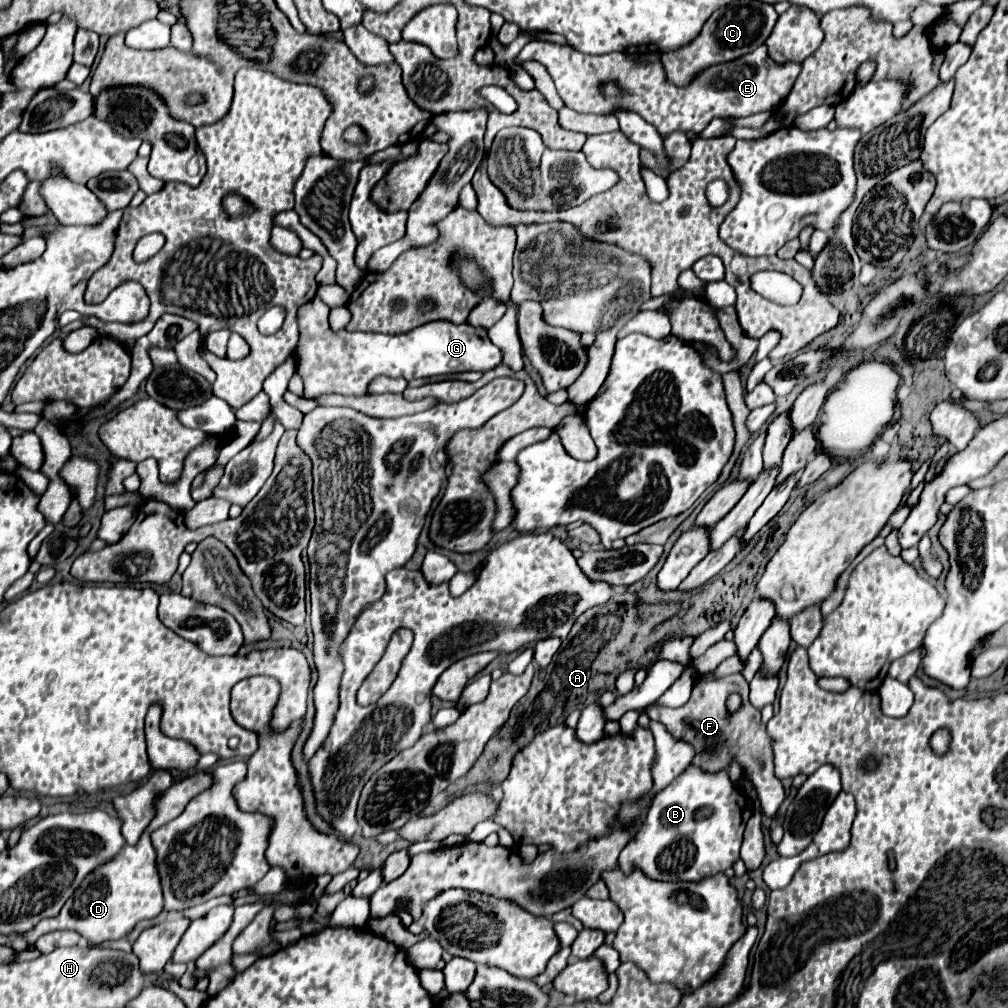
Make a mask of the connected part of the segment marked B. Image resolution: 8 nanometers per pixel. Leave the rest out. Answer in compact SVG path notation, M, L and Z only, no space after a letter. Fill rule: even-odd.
M686 768L678 780L668 784L656 798L648 810L646 822L638 830L638 834L630 840L630 844L620 852L618 866L624 876L634 870L642 870L652 880L662 882L698 882L706 876L724 872L740 858L742 834L744 834L744 808L740 806L740 798L744 798L736 786L730 782L728 772L708 774L700 768Z

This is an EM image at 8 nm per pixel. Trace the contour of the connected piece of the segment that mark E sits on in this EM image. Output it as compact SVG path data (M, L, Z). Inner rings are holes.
M530 42L526 44L520 54L516 56L514 64L520 66L528 60L536 60L540 62L548 74L552 76L556 90L560 94L560 98L564 100L564 104L580 114L616 114L618 110L628 110L628 112L636 112L638 116L642 116L648 124L652 124L662 136L674 132L674 130L682 130L682 132L694 132L700 134L712 118L744 118L744 116L752 116L758 112L774 112L778 110L786 96L790 94L790 88L796 80L796 76L800 74L802 66L800 64L774 64L768 58L766 46L762 44L760 48L756 48L754 52L740 56L732 62L726 64L716 64L716 66L708 66L704 68L698 76L694 76L694 80L688 86L674 86L666 80L666 72L660 60L654 62L638 62L636 54L628 54L628 52L610 52L606 56L586 56L570 46L562 46L562 44L550 44L550 42ZM614 82L622 96L608 96L602 88L604 84Z

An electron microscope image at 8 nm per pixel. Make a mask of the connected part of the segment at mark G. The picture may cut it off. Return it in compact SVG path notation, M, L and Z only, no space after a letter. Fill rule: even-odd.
M314 298L298 310L300 340L298 340L298 374L304 380L306 400L320 394L366 394L368 384L376 376L390 378L428 378L456 372L488 372L502 364L502 350L496 348L490 338L482 338L476 328L468 324L428 322L406 334L350 334L340 330L334 334L328 324L328 306Z

